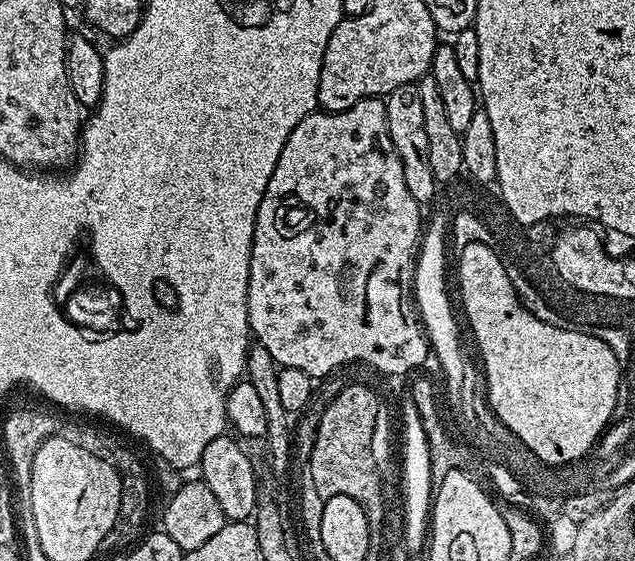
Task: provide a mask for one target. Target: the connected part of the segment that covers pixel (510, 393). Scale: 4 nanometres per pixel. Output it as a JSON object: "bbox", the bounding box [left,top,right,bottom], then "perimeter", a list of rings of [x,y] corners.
{"bbox":[458,249,616,465],"perimeter":[[[483,249],[470,250],[468,256],[458,262],[460,299],[464,302],[464,315],[468,318],[466,327],[473,331],[476,338],[475,350],[480,353],[479,362],[482,364],[483,382],[486,384],[487,405],[491,407],[493,416],[512,430],[521,439],[523,446],[531,449],[543,463],[555,465],[574,462],[596,446],[604,434],[600,426],[604,423],[604,415],[608,415],[608,410],[612,407],[612,391],[616,391],[616,363],[612,363],[612,355],[608,355],[608,347],[604,347],[604,343],[596,343],[596,339],[584,339],[584,335],[568,335],[568,331],[553,333],[552,327],[544,327],[544,323],[538,321],[538,317],[534,317],[533,313],[525,309],[520,299],[510,298],[508,278],[500,272],[501,266],[500,261],[491,256],[491,251]]]}

